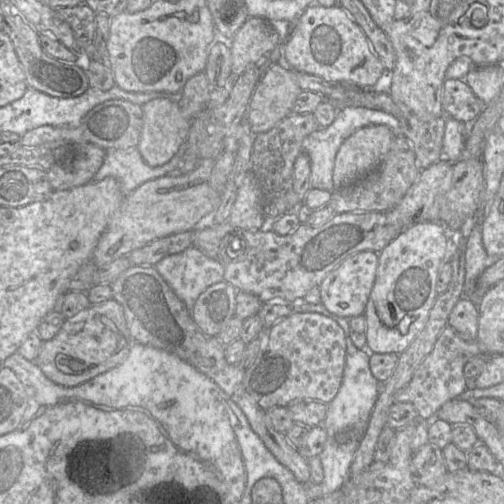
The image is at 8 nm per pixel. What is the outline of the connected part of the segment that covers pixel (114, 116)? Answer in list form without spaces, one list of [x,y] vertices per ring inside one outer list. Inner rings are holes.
[[[113,99],[101,103],[91,109],[82,119],[77,128],[55,127],[43,125],[26,132],[21,136],[21,146],[40,146],[53,142],[63,144],[85,144],[90,143],[108,149],[128,149],[137,147],[143,124],[143,111],[141,106],[120,99]]]

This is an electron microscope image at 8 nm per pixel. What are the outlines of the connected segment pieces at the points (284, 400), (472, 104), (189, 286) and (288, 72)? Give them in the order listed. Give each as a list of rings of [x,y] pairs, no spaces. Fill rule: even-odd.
[[[295,312],[283,317],[265,329],[268,340],[256,360],[247,368],[243,385],[245,390],[264,410],[274,406],[287,407],[294,400],[315,399],[330,402],[342,382],[346,360],[347,334],[333,319],[315,312]]]
[[[446,79],[441,102],[445,115],[462,122],[473,122],[485,107],[464,79]]]
[[[195,247],[169,255],[154,267],[184,302],[190,314],[202,292],[211,285],[224,281],[224,265]]]
[[[278,64],[269,66],[249,103],[248,119],[252,132],[266,132],[292,114],[295,100],[302,91],[295,70]]]

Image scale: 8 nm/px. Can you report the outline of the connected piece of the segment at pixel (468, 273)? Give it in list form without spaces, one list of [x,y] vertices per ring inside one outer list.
[[[476,223],[466,238],[464,296],[476,305],[482,297],[477,294],[477,280],[483,271],[490,267],[497,258],[490,258],[484,248],[481,226]]]

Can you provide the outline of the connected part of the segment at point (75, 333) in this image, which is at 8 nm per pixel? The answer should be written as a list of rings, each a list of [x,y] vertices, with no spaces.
[[[111,299],[90,305],[75,317],[66,319],[59,332],[42,343],[34,363],[54,383],[75,387],[117,367],[127,358],[133,345],[124,310]]]

